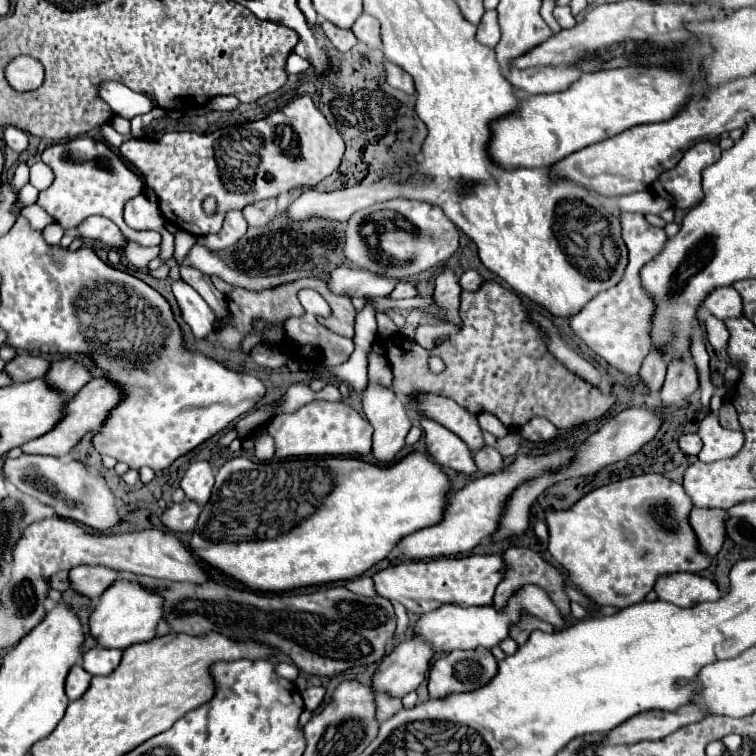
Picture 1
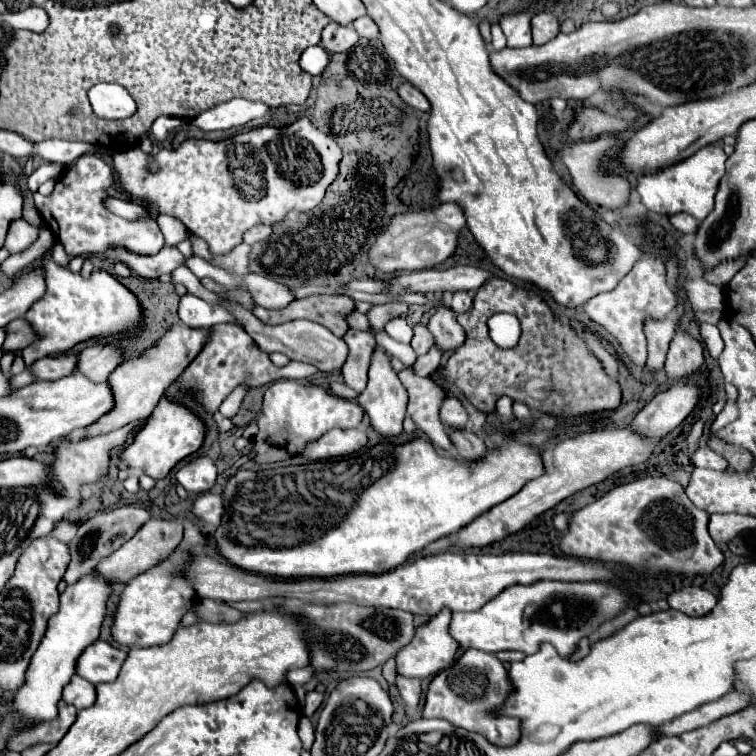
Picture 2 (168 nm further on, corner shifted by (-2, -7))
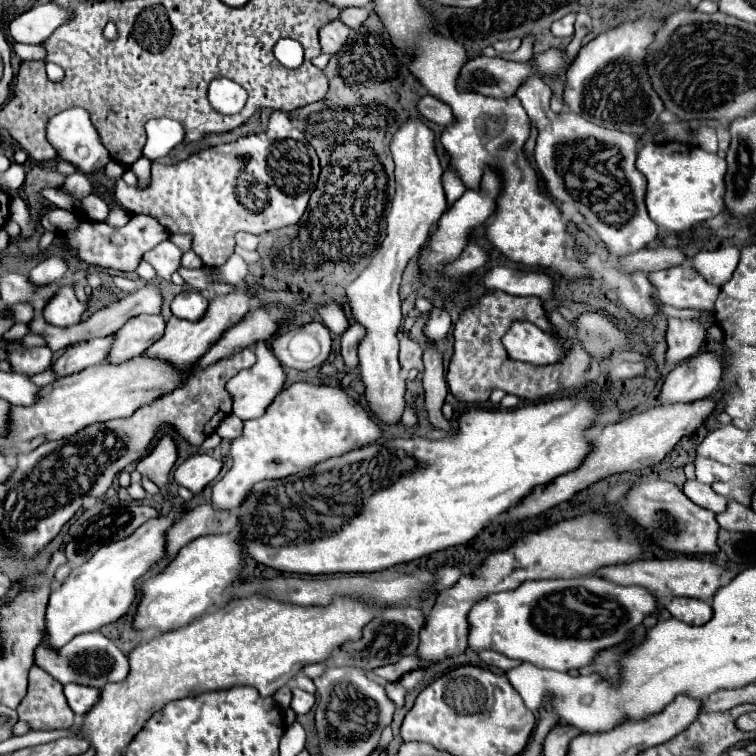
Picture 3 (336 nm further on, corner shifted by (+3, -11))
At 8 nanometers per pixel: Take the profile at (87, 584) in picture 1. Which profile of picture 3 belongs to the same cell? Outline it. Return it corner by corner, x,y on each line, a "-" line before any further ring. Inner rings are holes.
200,504
192,508
190,512
182,514
180,520
170,528
168,532
168,558
176,556
182,546
196,540
198,536
206,534
230,534
240,528
238,514
232,514
230,510
218,510
212,504
-
224,512
224,514
222,514
-
224,518
224,526
222,526
-
208,522
208,528
206,528

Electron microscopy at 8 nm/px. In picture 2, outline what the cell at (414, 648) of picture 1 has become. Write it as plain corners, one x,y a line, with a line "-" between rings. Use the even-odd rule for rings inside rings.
439,612
437,616
433,616
429,622
421,624
413,636
413,640
401,648
395,654
395,662
397,662
397,674
405,676
405,678
427,678
431,674
437,674
441,670
445,670
457,652
457,642
449,636
447,628
449,628
449,620
451,620
451,612

